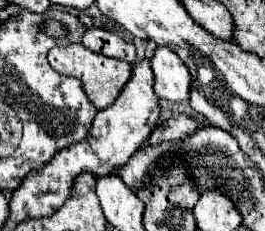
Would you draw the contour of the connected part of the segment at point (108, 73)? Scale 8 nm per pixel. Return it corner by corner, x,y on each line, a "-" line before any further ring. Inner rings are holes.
70,43
70,45
56,45
50,53
48,53
48,61
50,65
62,73
62,75
70,75
82,81
82,85
88,91
88,99
94,103
94,107
104,109
108,105
112,105
116,101
116,97
120,95
122,87
126,85
126,81
130,79
130,63
122,63
118,59
110,59
106,55
98,55
90,49
86,49
82,43

